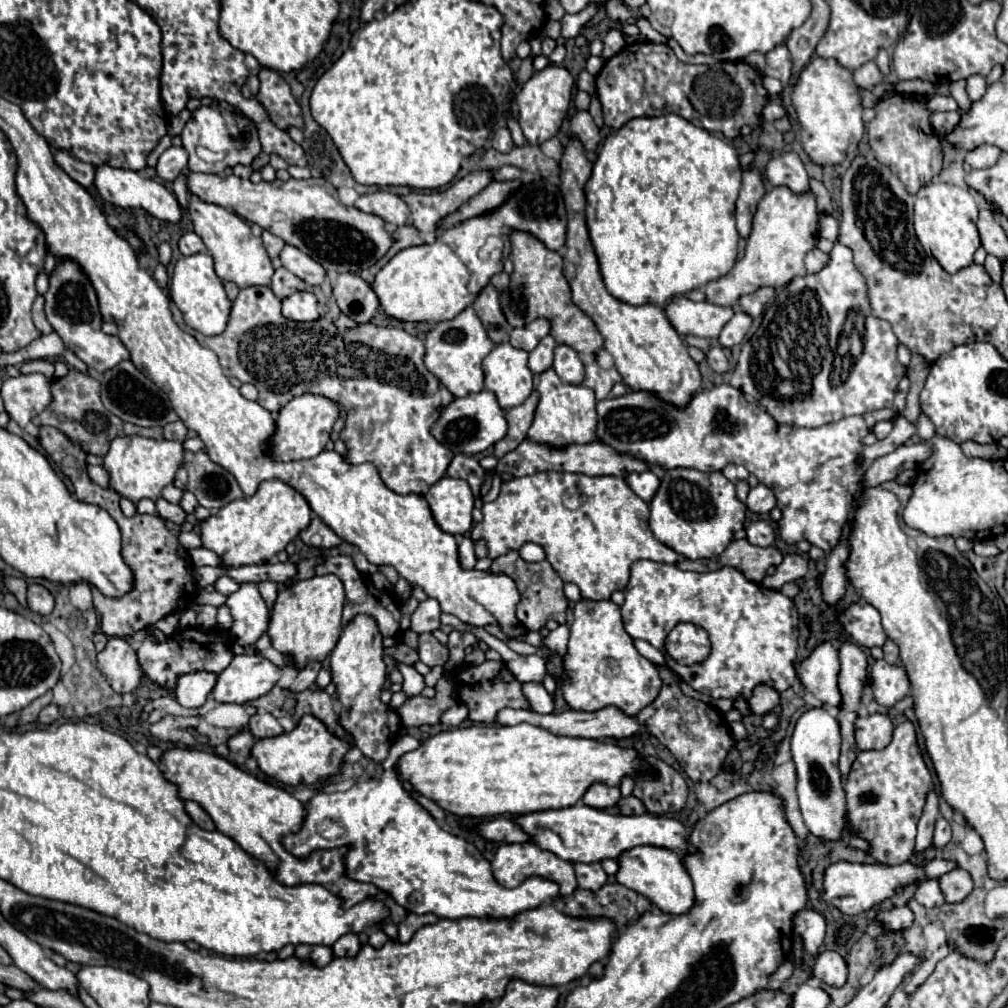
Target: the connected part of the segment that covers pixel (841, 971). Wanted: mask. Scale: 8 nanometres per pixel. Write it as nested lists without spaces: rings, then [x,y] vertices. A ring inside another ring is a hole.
[[[821,951],[815,957],[811,971],[815,977],[823,979],[833,987],[843,987],[847,981],[847,963],[837,951]]]

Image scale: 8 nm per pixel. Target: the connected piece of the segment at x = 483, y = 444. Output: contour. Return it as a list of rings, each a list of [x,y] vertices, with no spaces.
[[[487,389],[481,393],[471,393],[467,397],[453,399],[441,411],[441,417],[433,423],[431,433],[433,433],[433,437],[437,437],[437,441],[441,441],[441,445],[445,445],[453,453],[475,455],[475,453],[481,453],[489,447],[493,447],[499,439],[505,437],[505,433],[507,433],[505,411],[499,407],[495,393],[491,393]]]

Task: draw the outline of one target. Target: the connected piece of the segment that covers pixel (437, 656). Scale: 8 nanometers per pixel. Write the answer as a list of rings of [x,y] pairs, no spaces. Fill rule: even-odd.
[[[423,633],[419,635],[419,659],[431,667],[445,665],[445,661],[449,659],[449,651],[431,633]]]

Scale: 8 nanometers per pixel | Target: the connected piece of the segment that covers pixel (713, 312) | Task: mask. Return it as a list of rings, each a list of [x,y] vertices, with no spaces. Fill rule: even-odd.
[[[685,295],[673,297],[665,305],[665,315],[669,323],[681,335],[697,335],[705,339],[717,339],[725,323],[733,317],[731,307],[721,307],[715,303],[695,303]]]

